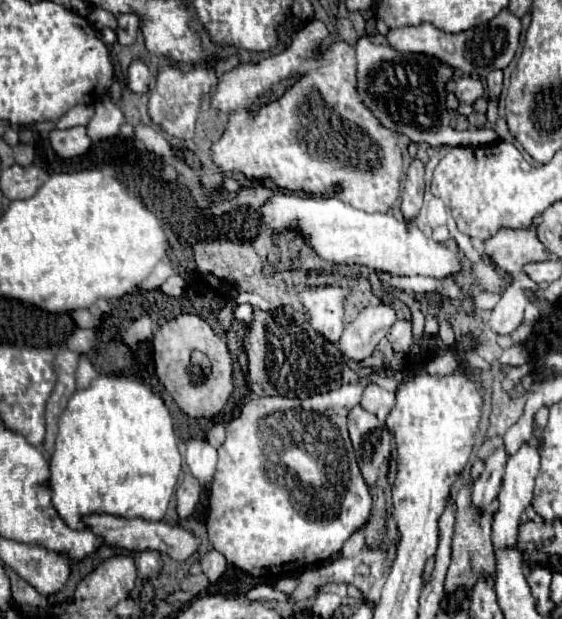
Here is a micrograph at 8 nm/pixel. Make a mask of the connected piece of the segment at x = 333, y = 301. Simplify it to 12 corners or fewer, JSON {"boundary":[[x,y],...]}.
{"boundary":[[349,288],[295,290],[311,314],[309,324],[325,340],[343,332]]}

